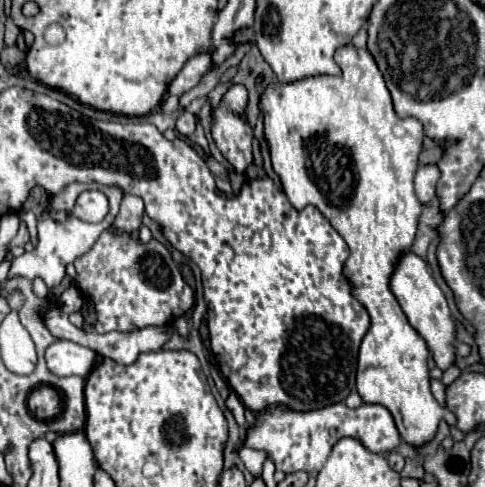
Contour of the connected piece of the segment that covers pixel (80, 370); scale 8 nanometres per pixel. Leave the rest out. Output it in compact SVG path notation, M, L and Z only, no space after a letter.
M65 339L55 341L45 351L49 371L59 377L67 377L67 375L87 377L89 371L93 371L95 367L95 357L97 357L95 351Z

